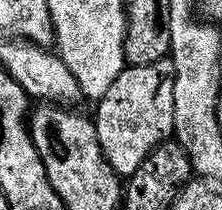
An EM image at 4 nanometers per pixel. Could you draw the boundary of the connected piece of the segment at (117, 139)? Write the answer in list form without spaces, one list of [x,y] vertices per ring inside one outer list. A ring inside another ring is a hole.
[[[172,58],[151,61],[151,65],[126,65],[111,81],[111,89],[96,100],[97,136],[103,149],[103,157],[116,175],[128,177],[139,169],[146,157],[166,139],[173,130],[175,113],[175,73]]]

